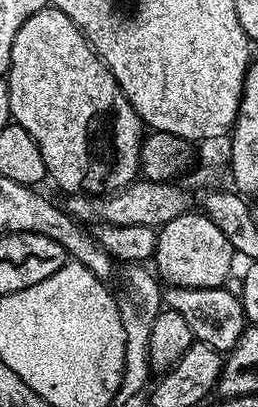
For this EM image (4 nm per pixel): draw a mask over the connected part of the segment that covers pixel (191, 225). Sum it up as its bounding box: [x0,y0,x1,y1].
[155,211,235,289]

